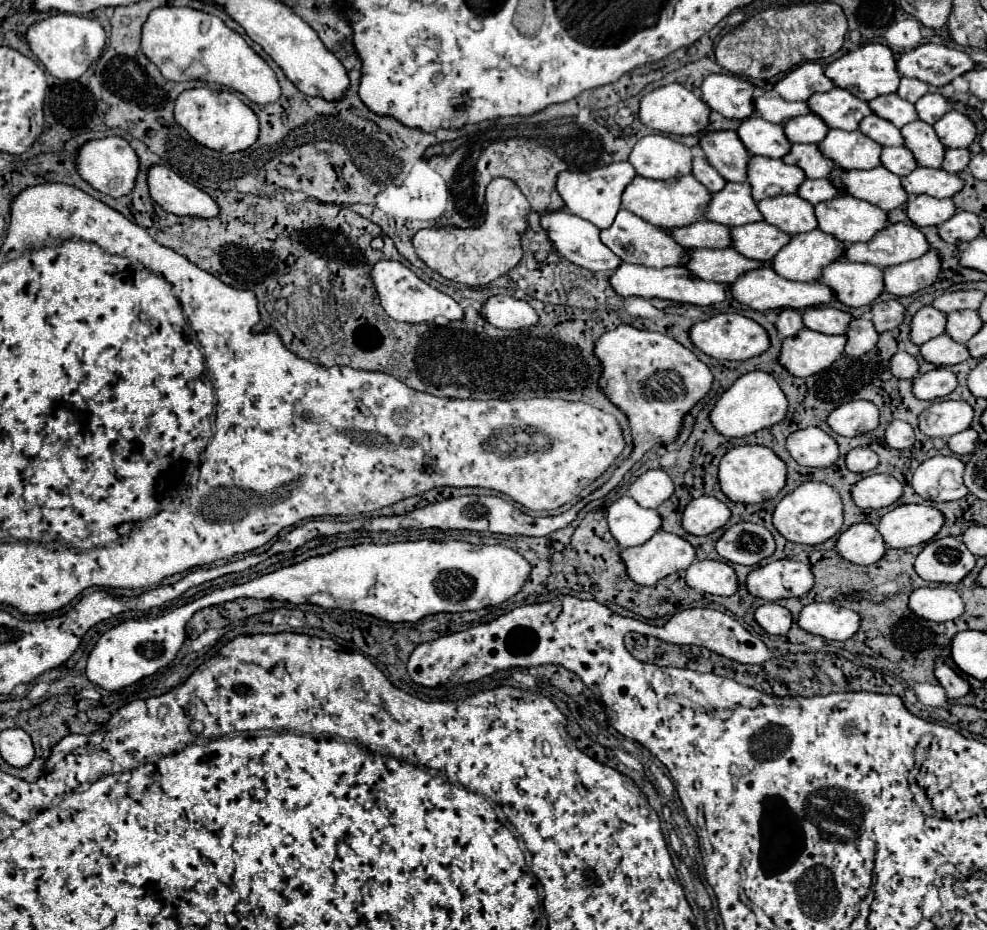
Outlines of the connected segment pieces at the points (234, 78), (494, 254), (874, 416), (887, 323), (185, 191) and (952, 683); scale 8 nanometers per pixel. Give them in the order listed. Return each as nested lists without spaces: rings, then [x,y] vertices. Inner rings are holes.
[[[159,7],[159,9],[151,11],[151,15],[147,17],[147,21],[143,25],[141,49],[159,67],[163,77],[169,81],[201,79],[207,83],[219,83],[219,85],[225,85],[225,87],[231,87],[231,89],[243,93],[247,99],[251,99],[253,103],[259,103],[259,105],[273,103],[281,97],[281,87],[277,83],[275,71],[245,43],[245,39],[237,31],[229,29],[219,17],[215,17],[211,13],[203,13],[203,11],[197,11],[191,7]]]
[[[497,177],[489,183],[485,191],[487,213],[481,225],[477,227],[433,227],[433,229],[419,229],[411,243],[417,257],[441,277],[463,283],[469,287],[485,287],[491,281],[499,279],[507,271],[511,271],[523,257],[521,235],[527,231],[527,215],[531,211],[529,201],[513,183],[511,179]]]
[[[849,401],[837,407],[827,421],[835,433],[843,437],[855,437],[861,433],[869,433],[879,425],[879,411],[875,403]]]
[[[889,299],[889,301],[879,301],[871,307],[873,311],[873,323],[875,323],[875,329],[879,333],[883,331],[889,331],[889,329],[895,329],[903,317],[905,317],[905,305],[897,299]]]
[[[153,165],[149,171],[151,197],[169,213],[185,217],[213,219],[219,215],[219,207],[211,195],[183,181],[167,167]]]
[[[945,663],[935,667],[935,677],[941,683],[941,687],[945,689],[949,699],[957,699],[957,697],[963,697],[969,693],[969,683],[959,673],[955,673],[951,667],[947,667]]]

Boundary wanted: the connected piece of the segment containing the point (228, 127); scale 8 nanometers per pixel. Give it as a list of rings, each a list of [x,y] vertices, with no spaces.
[[[209,87],[183,91],[175,101],[175,121],[201,145],[223,151],[237,153],[249,149],[259,137],[259,121],[251,107],[247,107],[231,91],[215,91]]]

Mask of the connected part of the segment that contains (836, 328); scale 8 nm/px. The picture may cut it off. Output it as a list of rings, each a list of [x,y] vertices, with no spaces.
[[[809,307],[803,313],[805,327],[825,335],[843,335],[851,319],[853,315],[849,311],[833,309],[833,307]]]

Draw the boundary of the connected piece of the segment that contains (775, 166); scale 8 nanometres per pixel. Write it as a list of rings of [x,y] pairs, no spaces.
[[[753,155],[747,163],[747,179],[755,201],[795,193],[803,183],[805,173],[795,165],[785,165],[781,159],[769,159]]]

